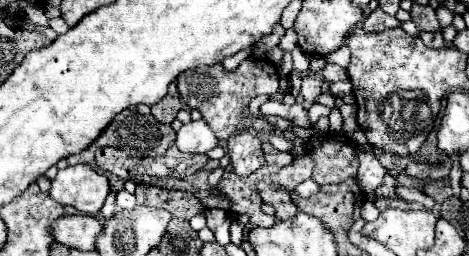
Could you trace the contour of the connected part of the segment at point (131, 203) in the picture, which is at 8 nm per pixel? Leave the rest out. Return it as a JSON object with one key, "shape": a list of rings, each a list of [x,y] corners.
{"shape":[[[122,190],[122,192],[116,196],[116,206],[118,206],[120,210],[132,210],[132,208],[136,206],[136,196],[130,194],[130,192],[126,192],[126,190]]]}

